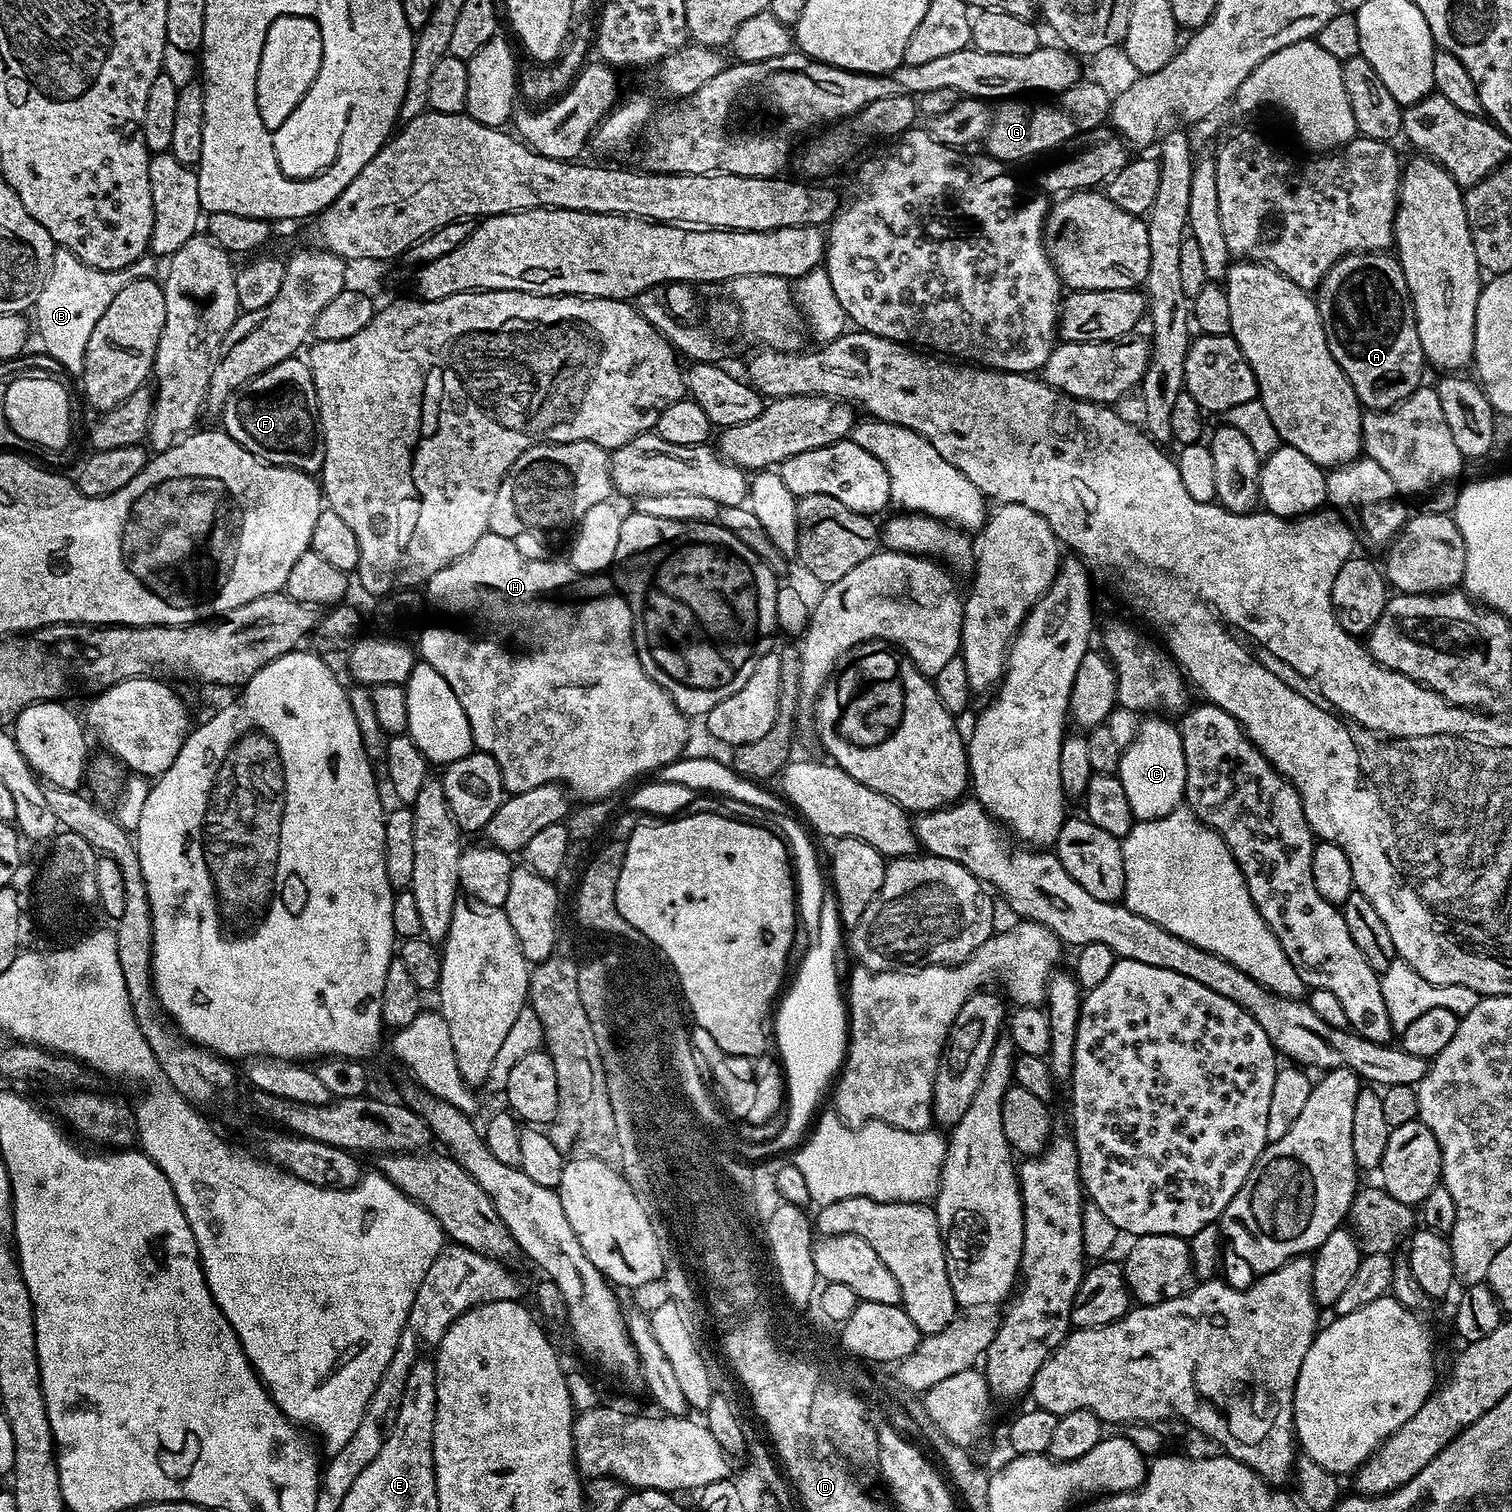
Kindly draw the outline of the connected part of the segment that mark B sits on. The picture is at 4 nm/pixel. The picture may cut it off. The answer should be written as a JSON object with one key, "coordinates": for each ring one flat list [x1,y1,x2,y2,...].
{"coordinates":[[57,247,50,274,34,305,34,332,40,335,45,354,57,360,66,371,83,373,86,342,90,342,90,334,94,334,94,326,98,326,98,318,106,314,106,306,114,302,118,290,130,286,130,282,135,280,159,281,167,276,171,265,171,259,145,254,122,270,94,270,94,266,86,266,86,262,80,261,70,250]]}

